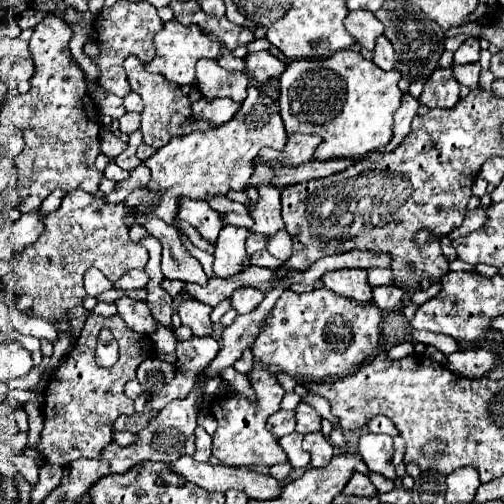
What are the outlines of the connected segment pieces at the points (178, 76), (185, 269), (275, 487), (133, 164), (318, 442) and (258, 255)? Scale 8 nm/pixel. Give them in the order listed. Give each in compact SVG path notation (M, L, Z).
M177 20L165 22L163 30L155 34L155 46L157 46L157 56L153 62L147 64L147 72L151 74L161 74L169 82L175 82L179 86L195 86L195 64L201 58L219 58L221 56L221 42L209 38L203 34L197 26L183 26Z
M151 218L151 220L147 220L145 228L147 228L149 234L159 238L159 242L163 246L161 268L163 268L165 278L195 282L195 284L201 284L201 286L205 286L209 282L203 268L201 268L201 264L199 264L199 260L195 260L187 252L187 248L183 246L175 226L167 226L159 218Z
M183 456L171 464L171 468L195 482L197 486L209 492L227 492L229 488L237 488L247 492L253 500L275 500L281 494L281 482L275 480L271 474L257 474L247 468L233 468L233 466L215 466L215 464L201 464L195 462L191 456Z
M131 134L129 138L131 138L131 140L127 140L127 144L129 144L127 150L115 158L115 164L119 164L119 166L121 166L123 170L127 170L127 172L135 170L135 168L141 164L141 160L135 156L135 150L137 150L137 146L143 142L143 140L137 138L135 134Z
M307 434L303 438L303 450L307 450L311 454L313 468L323 468L329 464L329 460L335 452L335 446L323 434Z
M259 250L259 252L255 252L255 254L251 256L251 264L253 264L253 266L261 266L261 268L269 268L269 270L277 270L283 262L277 260L275 256L267 254L267 250Z

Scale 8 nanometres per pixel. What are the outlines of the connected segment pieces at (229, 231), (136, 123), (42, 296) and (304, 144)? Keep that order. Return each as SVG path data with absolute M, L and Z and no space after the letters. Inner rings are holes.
M223 226L217 244L215 244L215 276L227 278L241 272L241 262L245 258L245 238L249 236L247 228L241 226Z
M127 112L125 116L119 118L119 130L123 134L135 132L135 130L139 130L139 126L141 126L141 116L137 112Z
M83 190L67 192L61 206L45 216L45 234L41 234L33 246L23 248L14 256L14 274L5 278L7 304L15 304L15 308L29 316L53 316L61 320L61 316L87 296L83 288L83 274L87 268L99 268L105 276L111 276L111 282L117 282L133 268L143 270L149 252L141 244L131 242L125 216L127 210L123 204L105 204L99 196Z
M289 134L287 144L283 150L263 148L259 152L259 158L267 158L267 162L283 162L299 166L303 162L311 162L315 148L323 142L323 138L316 134Z

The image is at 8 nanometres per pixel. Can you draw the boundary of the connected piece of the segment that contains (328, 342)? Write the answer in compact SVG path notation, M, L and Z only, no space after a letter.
M327 288L307 294L285 290L271 312L271 322L267 322L251 350L255 360L267 368L283 370L301 380L321 382L327 378L345 378L377 354L381 338L379 322L381 310L375 304L359 304Z

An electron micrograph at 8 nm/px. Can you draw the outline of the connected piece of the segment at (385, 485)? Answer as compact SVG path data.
M369 472L369 478L371 478L373 486L377 488L377 492L389 492L393 488L393 480L387 480L387 478L383 478L383 476L375 474L375 472Z

